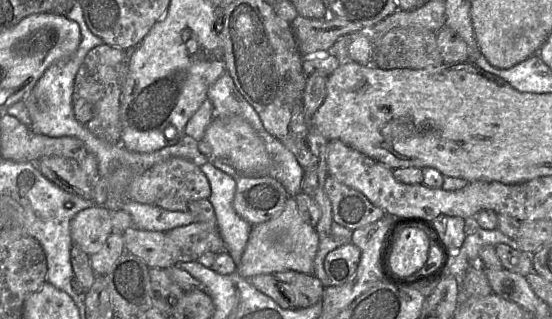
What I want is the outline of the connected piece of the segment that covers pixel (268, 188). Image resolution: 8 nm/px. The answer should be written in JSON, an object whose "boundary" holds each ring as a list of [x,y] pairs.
{"boundary":[[[268,174],[238,176],[233,208],[246,222],[257,225],[277,216],[288,198],[284,186]]]}

